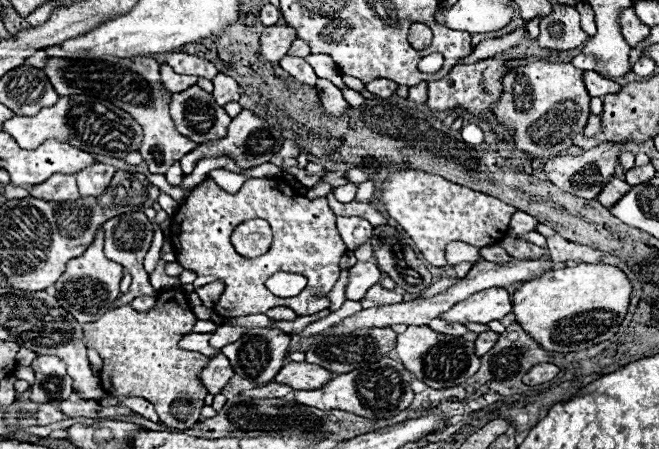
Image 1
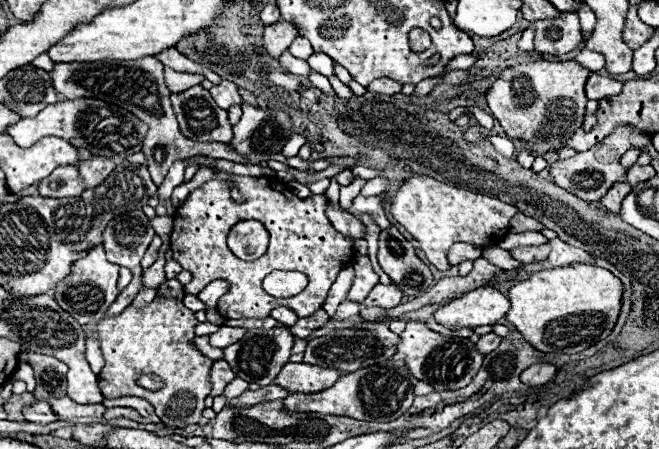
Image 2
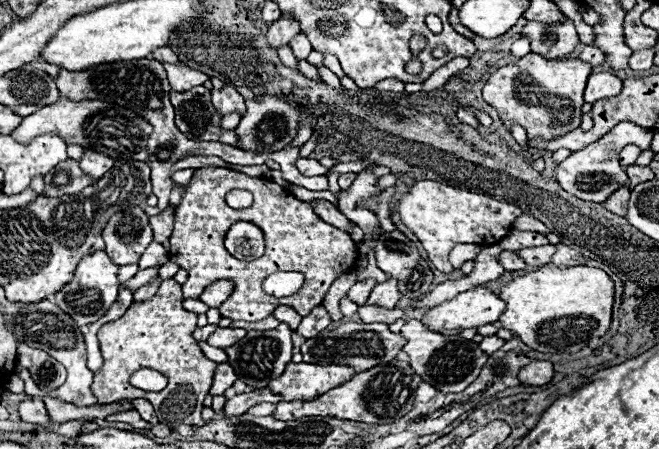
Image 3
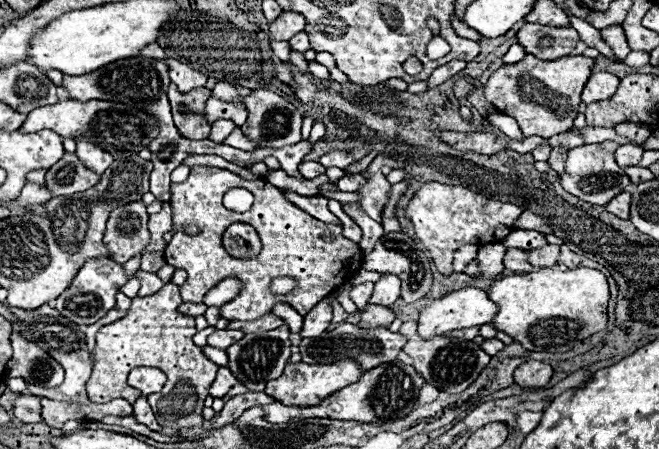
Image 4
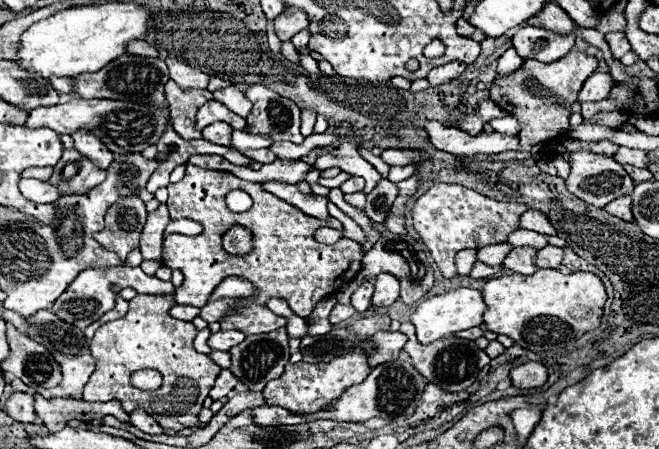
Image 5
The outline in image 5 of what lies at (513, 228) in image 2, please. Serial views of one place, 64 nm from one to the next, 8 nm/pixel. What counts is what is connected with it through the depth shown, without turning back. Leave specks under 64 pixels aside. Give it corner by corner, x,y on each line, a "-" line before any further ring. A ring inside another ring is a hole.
538,210
524,212
524,216
520,218
520,224
522,224
522,228
534,230
534,232
540,232
540,234
548,234
548,236
556,234
556,228
552,228
550,220
542,212
538,212

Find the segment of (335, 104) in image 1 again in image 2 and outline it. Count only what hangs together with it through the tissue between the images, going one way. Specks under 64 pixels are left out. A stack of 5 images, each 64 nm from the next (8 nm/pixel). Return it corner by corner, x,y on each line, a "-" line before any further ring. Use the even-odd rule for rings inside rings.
310,70
310,74
308,74
308,80
316,86
316,88
320,88
320,90
326,90
328,94
334,94
334,90
332,90
332,86
330,86
330,82
328,82
328,78
326,76
322,76
322,74
318,74
316,70

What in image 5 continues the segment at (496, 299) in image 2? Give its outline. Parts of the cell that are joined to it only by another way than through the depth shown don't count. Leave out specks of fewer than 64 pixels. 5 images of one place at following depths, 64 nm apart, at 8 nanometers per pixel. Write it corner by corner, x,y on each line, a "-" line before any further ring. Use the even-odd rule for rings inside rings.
458,288
450,290
432,298
426,298
424,302
418,304
418,308
410,314
410,322
416,326
416,336
420,344
430,344
434,340
446,338
450,334
474,328
482,324
482,314
486,310
486,304
482,300
480,290
474,288

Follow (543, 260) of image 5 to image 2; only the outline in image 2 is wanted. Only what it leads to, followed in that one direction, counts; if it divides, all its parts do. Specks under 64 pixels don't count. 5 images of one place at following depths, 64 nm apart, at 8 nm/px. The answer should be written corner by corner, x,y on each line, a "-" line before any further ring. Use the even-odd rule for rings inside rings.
542,244
542,246
520,246
510,250
510,254
520,260
522,264
534,264
534,262
542,262
548,258
550,254
550,244

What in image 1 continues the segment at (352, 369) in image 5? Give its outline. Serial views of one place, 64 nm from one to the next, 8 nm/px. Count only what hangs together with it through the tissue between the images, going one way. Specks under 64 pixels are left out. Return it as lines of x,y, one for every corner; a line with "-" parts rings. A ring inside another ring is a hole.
288,362
282,366
282,370
276,374
278,384
286,384
292,390
298,388
320,388
322,384
328,384
334,378
334,372
328,372
320,368
318,364
308,362

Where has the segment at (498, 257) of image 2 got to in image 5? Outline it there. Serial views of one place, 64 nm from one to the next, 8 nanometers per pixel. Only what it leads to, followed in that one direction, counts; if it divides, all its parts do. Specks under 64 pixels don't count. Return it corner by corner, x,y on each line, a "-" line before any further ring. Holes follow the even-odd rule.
518,246
512,250
510,256
506,256
504,260
504,268
512,270
512,272
522,272
522,274
530,274
536,272
536,264
534,264
534,256
538,254
536,248
530,246

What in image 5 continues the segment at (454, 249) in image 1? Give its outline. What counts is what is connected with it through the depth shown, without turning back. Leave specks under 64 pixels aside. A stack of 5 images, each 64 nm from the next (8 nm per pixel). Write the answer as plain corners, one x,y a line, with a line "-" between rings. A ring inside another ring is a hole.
472,248
462,250
462,252
456,254
456,268
458,268
458,272
464,274
464,276
470,274
474,262
476,262
476,250
472,250

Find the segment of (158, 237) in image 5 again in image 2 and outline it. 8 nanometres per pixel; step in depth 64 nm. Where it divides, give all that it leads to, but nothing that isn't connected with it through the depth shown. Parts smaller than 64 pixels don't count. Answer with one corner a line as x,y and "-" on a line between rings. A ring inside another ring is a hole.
154,216
152,220
152,228
156,230
156,234
164,240
164,242
168,242
168,238
170,238
170,232
172,232
172,216

